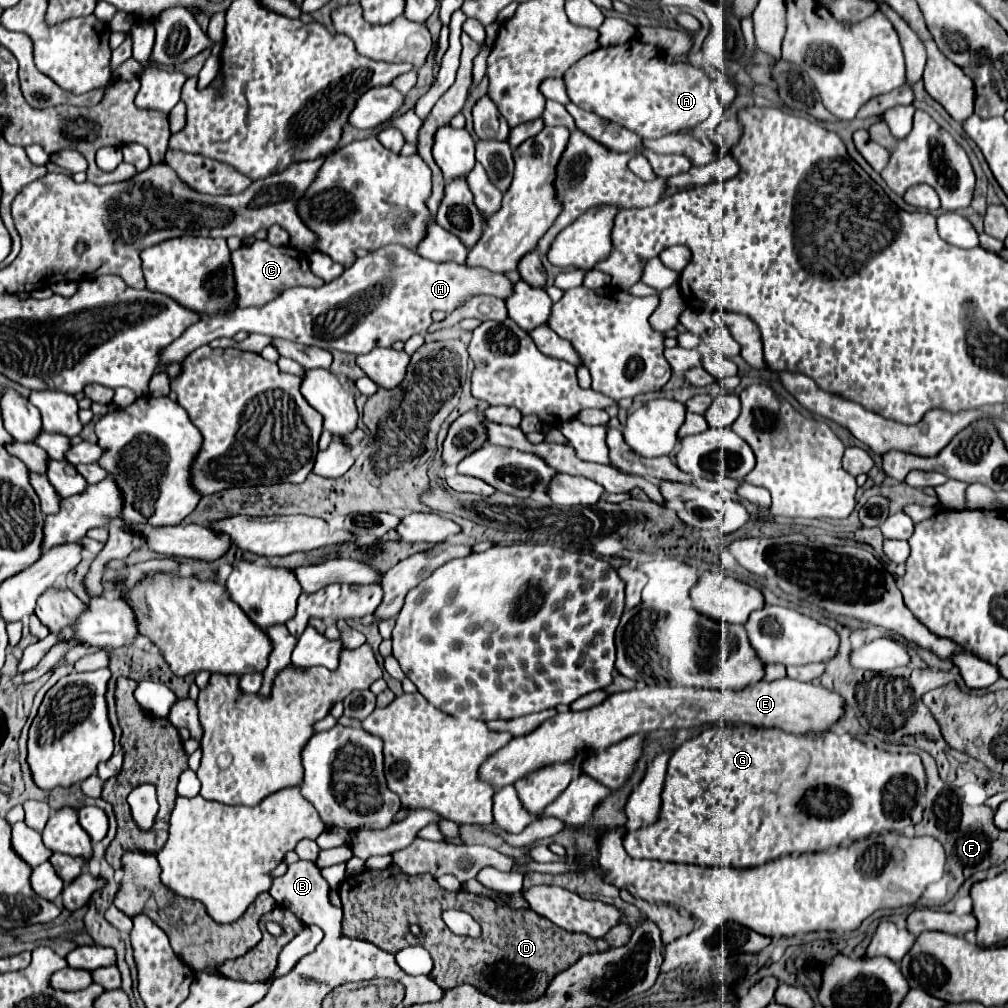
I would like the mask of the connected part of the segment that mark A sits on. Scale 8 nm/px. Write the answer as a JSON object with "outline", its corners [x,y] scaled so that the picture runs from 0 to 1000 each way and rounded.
{"outline":[[[632,38],[582,54],[561,71],[559,81],[557,77],[545,77],[537,83],[537,91],[557,103],[564,103],[566,97],[574,107],[616,123],[636,137],[656,137],[684,129],[703,115],[705,77],[684,62],[666,62],[650,44]]]}

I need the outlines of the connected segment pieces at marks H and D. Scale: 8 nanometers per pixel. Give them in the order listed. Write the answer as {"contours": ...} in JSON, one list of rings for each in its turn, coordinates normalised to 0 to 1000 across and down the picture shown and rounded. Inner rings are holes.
{"contours":[[[[386,242],[382,246],[376,246],[372,250],[366,250],[364,254],[356,256],[348,266],[344,266],[334,278],[320,282],[318,286],[287,286],[279,294],[275,294],[271,300],[259,304],[259,306],[237,306],[229,308],[221,313],[201,313],[195,321],[191,321],[180,335],[176,335],[172,341],[164,343],[158,349],[158,365],[164,367],[168,361],[176,359],[180,361],[184,353],[188,353],[193,345],[207,341],[213,335],[225,333],[231,335],[237,327],[245,329],[255,329],[255,331],[265,331],[265,333],[275,333],[281,337],[291,337],[297,341],[305,343],[316,343],[322,347],[340,347],[340,349],[350,349],[350,351],[364,351],[370,345],[384,345],[390,339],[406,337],[410,331],[418,331],[428,323],[428,312],[430,308],[439,308],[439,310],[449,310],[461,298],[473,292],[487,292],[491,296],[505,296],[509,290],[509,280],[503,274],[497,272],[487,272],[481,266],[465,266],[461,262],[451,262],[451,260],[428,260],[418,256],[412,248],[404,248],[396,242]]],[[[384,859],[382,863],[360,863],[352,877],[344,883],[344,873],[340,875],[340,885],[338,885],[338,893],[340,893],[340,925],[346,931],[360,931],[364,935],[370,935],[372,938],[392,946],[402,938],[420,938],[430,954],[432,960],[428,964],[428,970],[441,982],[451,980],[455,976],[465,974],[467,978],[471,978],[473,982],[477,982],[479,986],[495,992],[495,994],[525,994],[525,992],[533,992],[541,986],[541,982],[545,980],[549,968],[553,968],[555,964],[559,964],[561,960],[568,958],[576,948],[580,946],[588,946],[588,944],[600,944],[608,938],[616,938],[624,933],[624,925],[626,921],[622,917],[614,917],[610,919],[602,929],[598,931],[586,931],[580,927],[570,927],[570,925],[563,925],[555,919],[551,919],[549,915],[545,915],[543,911],[531,907],[529,903],[521,903],[521,905],[509,905],[509,901],[493,901],[493,897],[489,897],[487,893],[481,893],[481,889],[473,889],[467,885],[443,885],[439,883],[434,873],[426,867],[414,867],[414,869],[404,869],[398,867],[396,861],[392,859]],[[441,901],[451,901],[451,903],[459,903],[463,907],[467,907],[475,917],[477,917],[477,929],[475,931],[467,931],[467,929],[453,929],[449,927],[439,911],[438,905]],[[408,915],[418,917],[420,929],[410,929],[410,925],[404,921]]]]}

